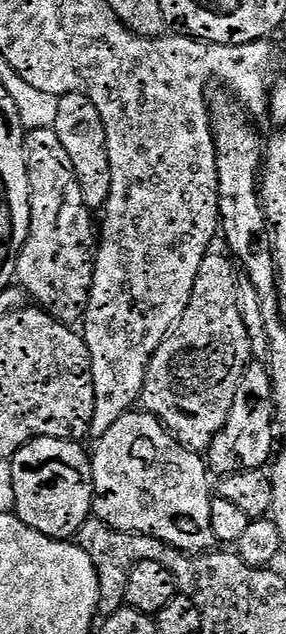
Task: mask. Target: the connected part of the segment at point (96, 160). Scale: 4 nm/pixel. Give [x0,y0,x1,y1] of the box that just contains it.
[53,94,112,211]

